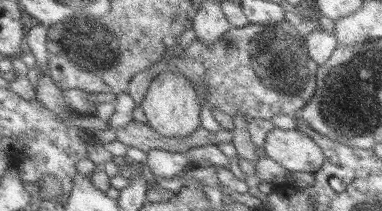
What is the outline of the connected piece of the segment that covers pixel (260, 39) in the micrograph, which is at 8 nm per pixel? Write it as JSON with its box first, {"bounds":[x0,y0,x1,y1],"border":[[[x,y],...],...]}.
{"bounds":[125,21,317,123],"border":[[[286,21],[274,25],[248,23],[246,26],[238,28],[230,27],[212,44],[205,45],[194,40],[187,46],[180,46],[174,52],[174,58],[164,56],[160,61],[135,74],[131,78],[132,84],[127,82],[128,88],[125,93],[132,97],[134,105],[139,106],[144,98],[144,93],[146,93],[146,87],[158,73],[162,71],[177,72],[190,80],[202,103],[203,98],[207,98],[206,103],[210,105],[210,108],[216,108],[231,118],[235,114],[241,114],[249,123],[252,119],[257,118],[270,120],[274,115],[296,117],[302,106],[312,98],[316,88],[316,69],[317,64],[306,54],[305,35],[299,34],[298,30],[290,23]]]}

